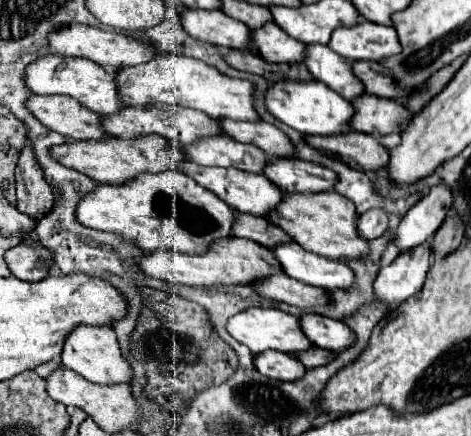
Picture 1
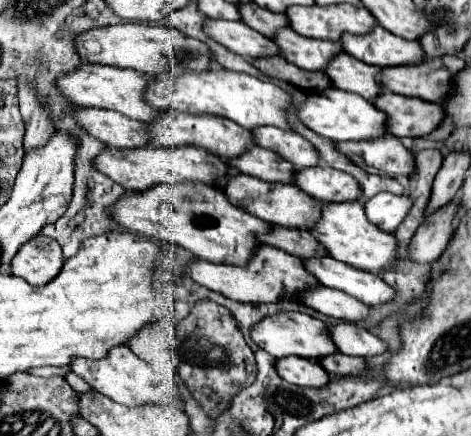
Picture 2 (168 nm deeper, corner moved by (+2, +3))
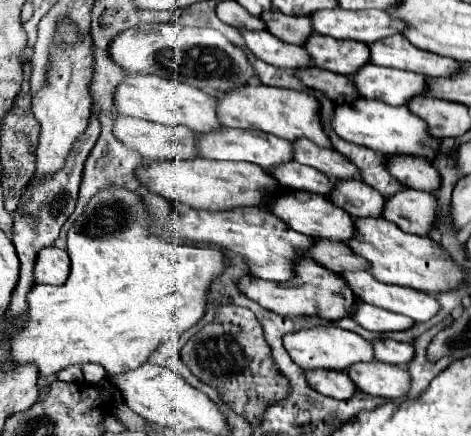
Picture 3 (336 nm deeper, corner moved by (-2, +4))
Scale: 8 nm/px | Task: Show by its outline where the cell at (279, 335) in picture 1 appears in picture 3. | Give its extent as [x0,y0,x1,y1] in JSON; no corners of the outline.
[284,324,374,370]

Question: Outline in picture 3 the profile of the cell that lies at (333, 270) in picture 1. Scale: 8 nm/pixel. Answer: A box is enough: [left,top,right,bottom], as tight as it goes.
[342,272,440,322]

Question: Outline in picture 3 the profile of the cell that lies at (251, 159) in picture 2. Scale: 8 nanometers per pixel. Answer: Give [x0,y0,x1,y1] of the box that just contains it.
[270,162,334,196]

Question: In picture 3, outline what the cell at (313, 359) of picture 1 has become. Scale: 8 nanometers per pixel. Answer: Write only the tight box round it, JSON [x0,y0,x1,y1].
[348,360,410,398]

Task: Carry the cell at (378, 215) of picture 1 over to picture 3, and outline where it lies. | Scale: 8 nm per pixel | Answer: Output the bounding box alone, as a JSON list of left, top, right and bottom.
[384,188,438,236]

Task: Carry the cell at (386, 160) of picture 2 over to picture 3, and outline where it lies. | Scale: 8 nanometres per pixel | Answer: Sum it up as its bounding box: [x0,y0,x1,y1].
[388,156,440,192]

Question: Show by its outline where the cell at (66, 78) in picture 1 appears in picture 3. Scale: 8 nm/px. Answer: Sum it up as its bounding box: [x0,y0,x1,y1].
[116,74,224,132]

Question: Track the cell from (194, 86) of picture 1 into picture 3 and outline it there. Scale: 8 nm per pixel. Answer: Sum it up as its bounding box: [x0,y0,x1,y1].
[218,84,332,148]

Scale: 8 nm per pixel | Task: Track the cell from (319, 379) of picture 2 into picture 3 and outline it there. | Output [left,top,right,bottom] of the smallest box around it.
[306,370,358,400]

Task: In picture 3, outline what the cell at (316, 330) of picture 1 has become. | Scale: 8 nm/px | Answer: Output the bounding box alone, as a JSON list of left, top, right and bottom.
[374,340,414,366]

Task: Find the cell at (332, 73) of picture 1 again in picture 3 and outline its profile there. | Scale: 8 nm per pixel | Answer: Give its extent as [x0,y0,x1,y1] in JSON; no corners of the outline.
[352,64,426,106]

